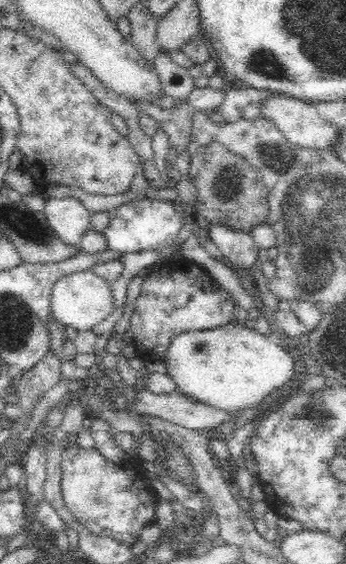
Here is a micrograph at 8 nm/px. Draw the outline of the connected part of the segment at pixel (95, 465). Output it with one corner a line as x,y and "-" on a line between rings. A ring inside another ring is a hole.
71,443
63,450
60,468
62,480
60,490
66,508
89,533
97,537
109,537
121,545
131,547
141,538
141,531
149,525
157,523
155,507
157,507
156,493
149,484
142,466
143,461
137,457
125,458
119,463
107,460
97,448
85,449

